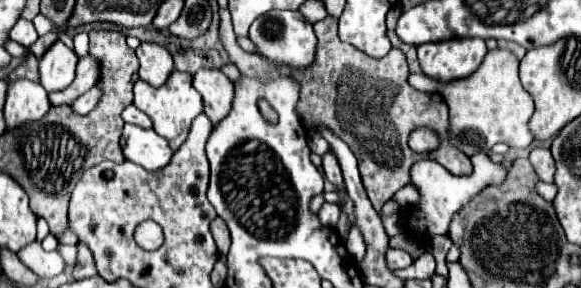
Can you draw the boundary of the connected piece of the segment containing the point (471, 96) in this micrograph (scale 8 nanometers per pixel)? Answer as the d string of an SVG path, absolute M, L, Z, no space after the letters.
M493 49L487 51L479 69L465 79L441 83L419 73L411 75L409 83L419 91L443 95L445 103L449 105L449 143L463 151L467 157L471 157L477 151L489 151L495 143L505 143L517 149L525 149L531 145L533 139L531 131L527 131L527 123L533 115L533 99L521 87L517 69L519 61L511 51Z

